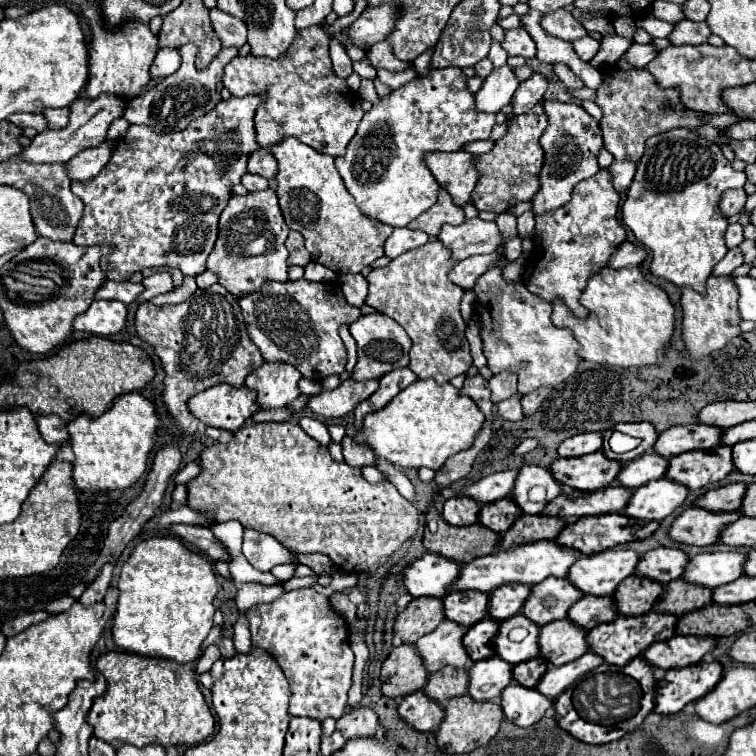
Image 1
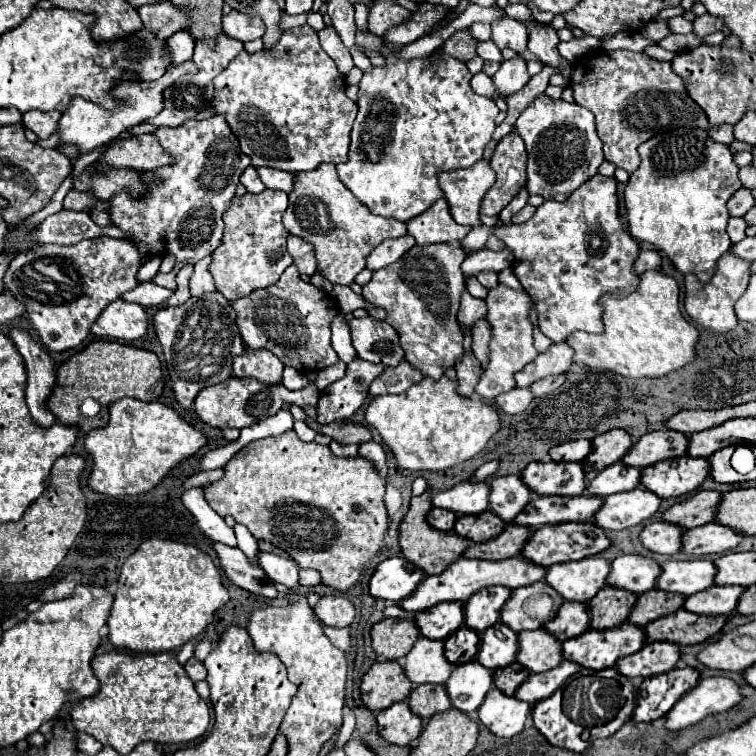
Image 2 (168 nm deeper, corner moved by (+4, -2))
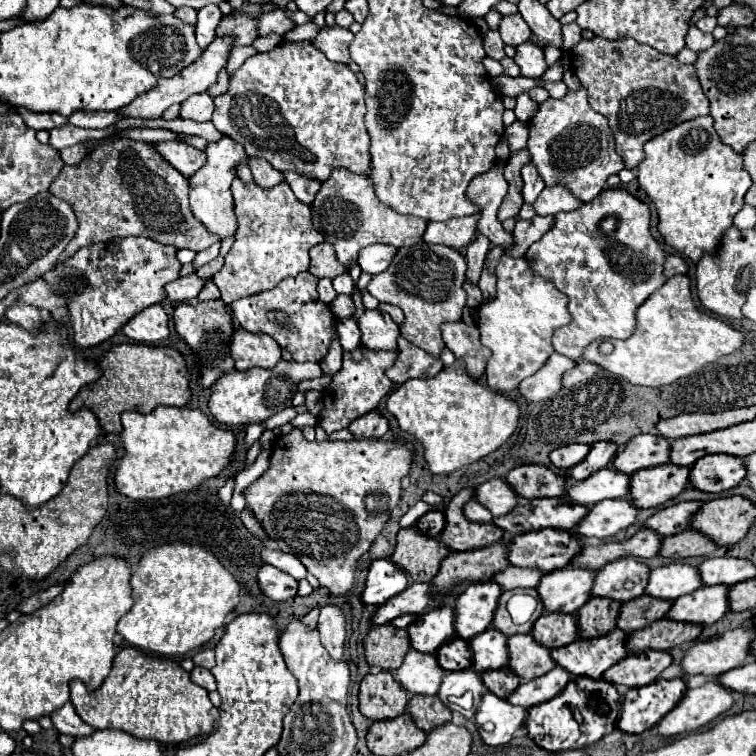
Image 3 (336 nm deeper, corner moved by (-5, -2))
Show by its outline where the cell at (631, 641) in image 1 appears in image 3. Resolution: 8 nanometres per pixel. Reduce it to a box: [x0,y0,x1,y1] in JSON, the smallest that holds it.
[550,630,628,680]

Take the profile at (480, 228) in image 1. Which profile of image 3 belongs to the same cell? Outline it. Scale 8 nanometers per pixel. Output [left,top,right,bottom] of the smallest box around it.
[524,188,666,360]

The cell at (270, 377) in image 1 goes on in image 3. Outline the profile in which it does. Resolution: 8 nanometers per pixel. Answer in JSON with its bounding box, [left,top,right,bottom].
[230,326,280,370]

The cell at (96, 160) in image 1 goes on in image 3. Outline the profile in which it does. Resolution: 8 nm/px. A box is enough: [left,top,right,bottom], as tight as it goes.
[156,142,206,178]

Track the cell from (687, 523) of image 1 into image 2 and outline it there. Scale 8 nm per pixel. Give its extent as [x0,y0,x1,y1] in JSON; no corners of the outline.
[641,520,683,554]

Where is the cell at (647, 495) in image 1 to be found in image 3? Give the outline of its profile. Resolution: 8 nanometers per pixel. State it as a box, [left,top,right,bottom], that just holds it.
[574,500,638,538]

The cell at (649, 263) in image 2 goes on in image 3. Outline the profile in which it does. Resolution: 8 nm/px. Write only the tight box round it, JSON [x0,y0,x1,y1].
[666,256,688,278]

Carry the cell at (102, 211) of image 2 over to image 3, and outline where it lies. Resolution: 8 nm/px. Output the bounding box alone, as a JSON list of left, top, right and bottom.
[50,136,218,262]

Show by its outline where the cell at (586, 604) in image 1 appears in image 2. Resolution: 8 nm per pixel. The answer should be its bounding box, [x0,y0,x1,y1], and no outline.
[545,602,591,640]

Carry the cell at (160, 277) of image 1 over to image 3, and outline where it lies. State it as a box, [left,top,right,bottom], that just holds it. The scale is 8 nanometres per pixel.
[194,242,220,268]

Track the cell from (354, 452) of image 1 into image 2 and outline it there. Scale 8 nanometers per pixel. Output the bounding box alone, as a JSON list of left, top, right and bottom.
[315,422,371,446]

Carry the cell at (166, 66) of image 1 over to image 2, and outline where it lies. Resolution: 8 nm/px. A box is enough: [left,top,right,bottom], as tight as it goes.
[165,30,195,66]

